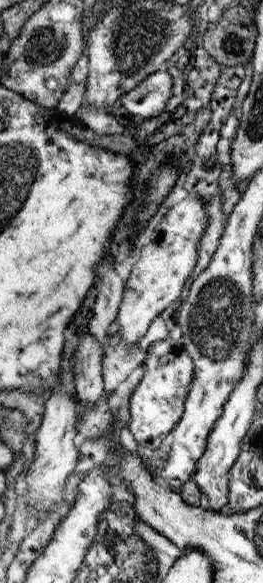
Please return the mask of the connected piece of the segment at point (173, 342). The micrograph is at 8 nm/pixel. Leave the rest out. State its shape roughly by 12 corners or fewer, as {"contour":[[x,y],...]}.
{"contour":[[181,335],[142,359],[128,426],[155,451],[183,415],[194,365]]}

